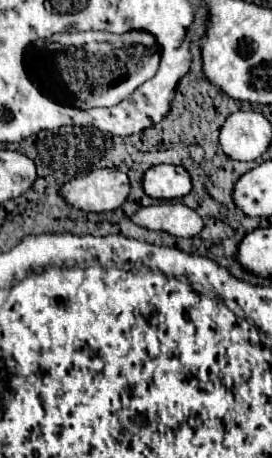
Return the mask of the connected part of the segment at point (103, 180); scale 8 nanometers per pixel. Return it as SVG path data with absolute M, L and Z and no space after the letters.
M93 170L59 190L67 204L83 212L109 212L119 208L129 194L129 180L119 170Z

